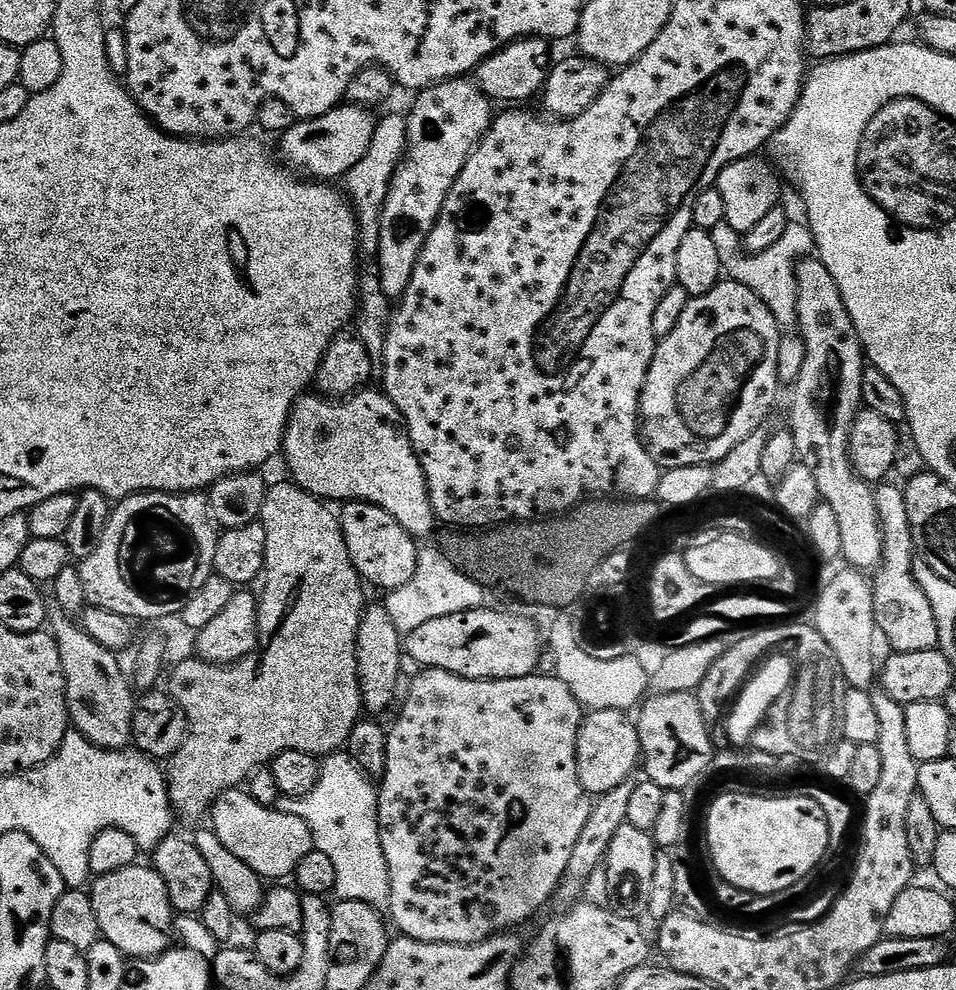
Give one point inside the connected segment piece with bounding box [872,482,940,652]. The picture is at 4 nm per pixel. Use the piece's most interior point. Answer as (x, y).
(903, 614)

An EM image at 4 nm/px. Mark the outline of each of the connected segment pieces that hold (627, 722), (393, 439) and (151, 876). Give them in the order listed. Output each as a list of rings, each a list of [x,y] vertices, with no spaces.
[[[618,710],[589,711],[585,715],[580,732],[576,736],[576,757],[578,758],[578,778],[585,792],[598,798],[614,786],[633,779],[632,771],[638,768],[640,754],[640,735],[636,729],[636,720],[628,712]]]
[[[361,390],[347,398],[329,398],[323,394],[305,394],[296,401],[288,419],[282,456],[288,459],[291,479],[302,490],[325,502],[363,502],[389,512],[414,538],[428,536],[438,528],[436,511],[430,502],[428,480],[410,442],[404,415],[383,391]]]
[[[137,862],[128,868],[114,870],[114,874],[102,874],[90,884],[101,937],[114,942],[128,958],[160,956],[168,951],[174,940],[174,909],[166,882],[162,882],[155,867],[143,868],[142,864]]]

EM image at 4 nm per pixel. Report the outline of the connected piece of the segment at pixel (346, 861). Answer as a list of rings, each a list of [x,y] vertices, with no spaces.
[[[347,751],[331,753],[320,760],[318,786],[310,794],[295,800],[281,796],[275,803],[279,812],[294,814],[310,826],[315,851],[326,854],[336,874],[336,900],[366,902],[375,912],[384,914],[390,906],[390,870],[382,854],[378,822],[380,789],[377,781]]]

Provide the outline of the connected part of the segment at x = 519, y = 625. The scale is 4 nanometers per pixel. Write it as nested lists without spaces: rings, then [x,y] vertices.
[[[485,606],[472,612],[446,614],[446,618],[434,618],[434,622],[422,622],[422,626],[407,633],[402,644],[407,659],[421,669],[437,668],[450,674],[458,674],[471,680],[513,680],[533,675],[540,664],[540,632],[532,620],[519,616],[516,612],[499,612],[496,608]]]

